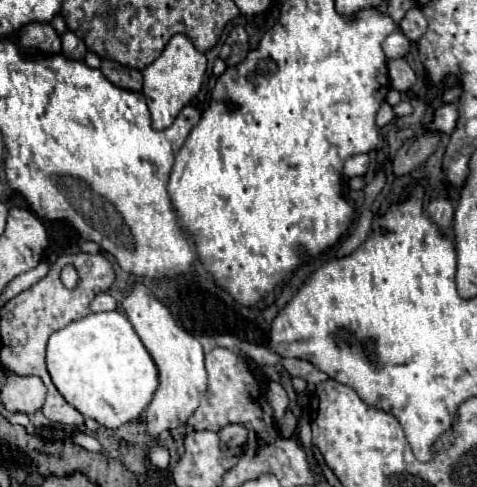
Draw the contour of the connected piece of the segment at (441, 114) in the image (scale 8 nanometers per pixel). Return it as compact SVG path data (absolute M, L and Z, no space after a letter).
M442 105L434 113L434 121L432 121L430 129L438 129L442 133L452 133L456 127L456 121L458 121L456 105Z

